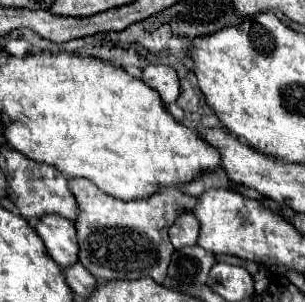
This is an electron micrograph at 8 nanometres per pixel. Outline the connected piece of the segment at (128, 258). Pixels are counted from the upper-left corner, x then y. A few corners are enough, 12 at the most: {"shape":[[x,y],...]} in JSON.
{"shape":[[88,179],[78,261],[98,281],[164,283],[168,229],[196,197],[162,187],[122,201]]}

